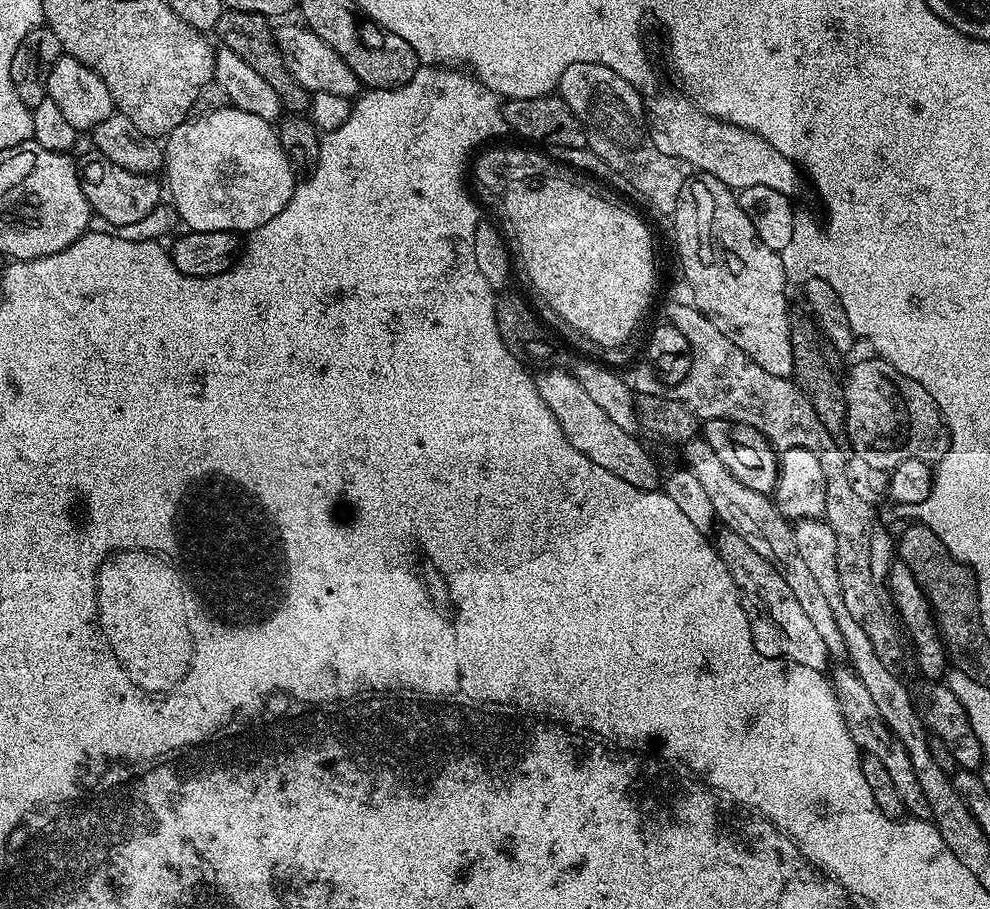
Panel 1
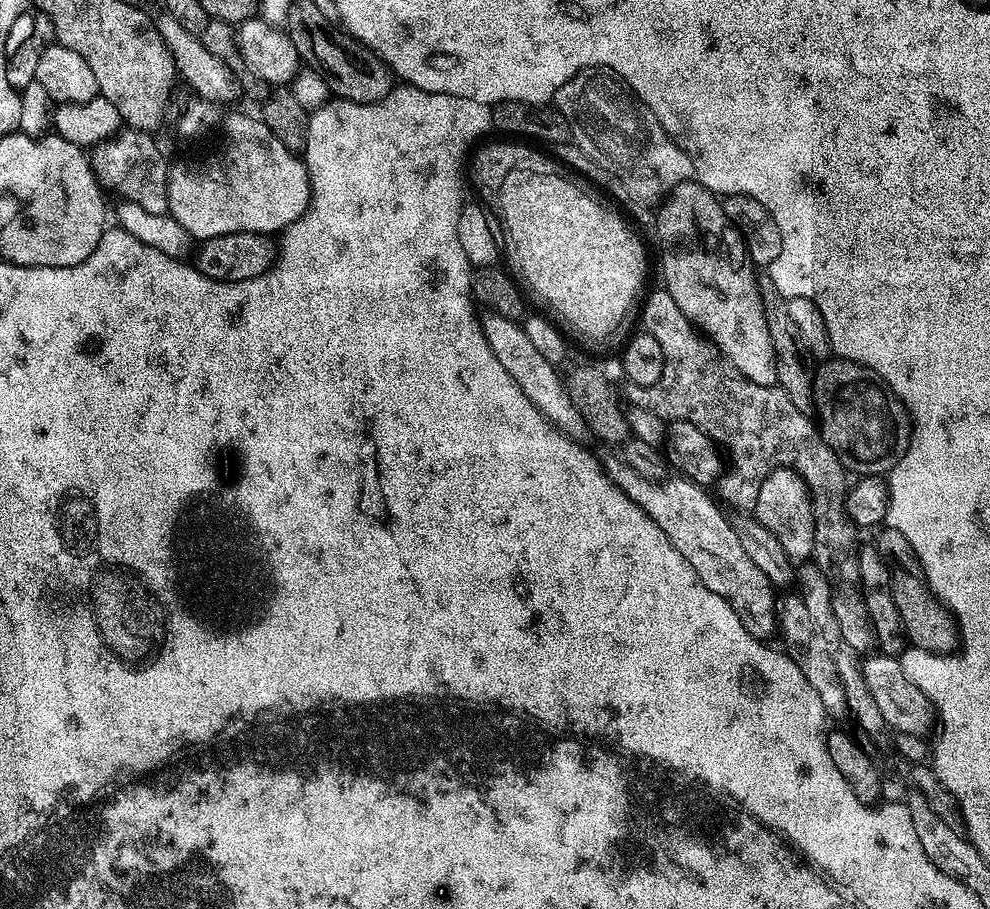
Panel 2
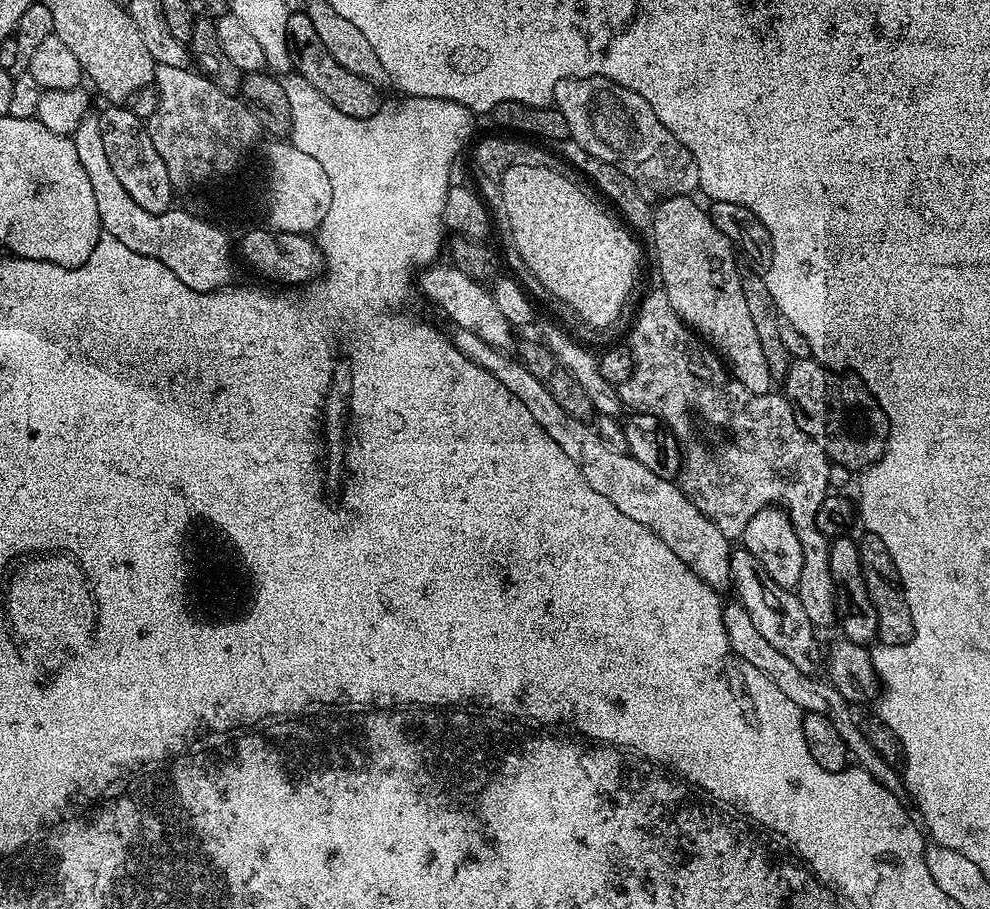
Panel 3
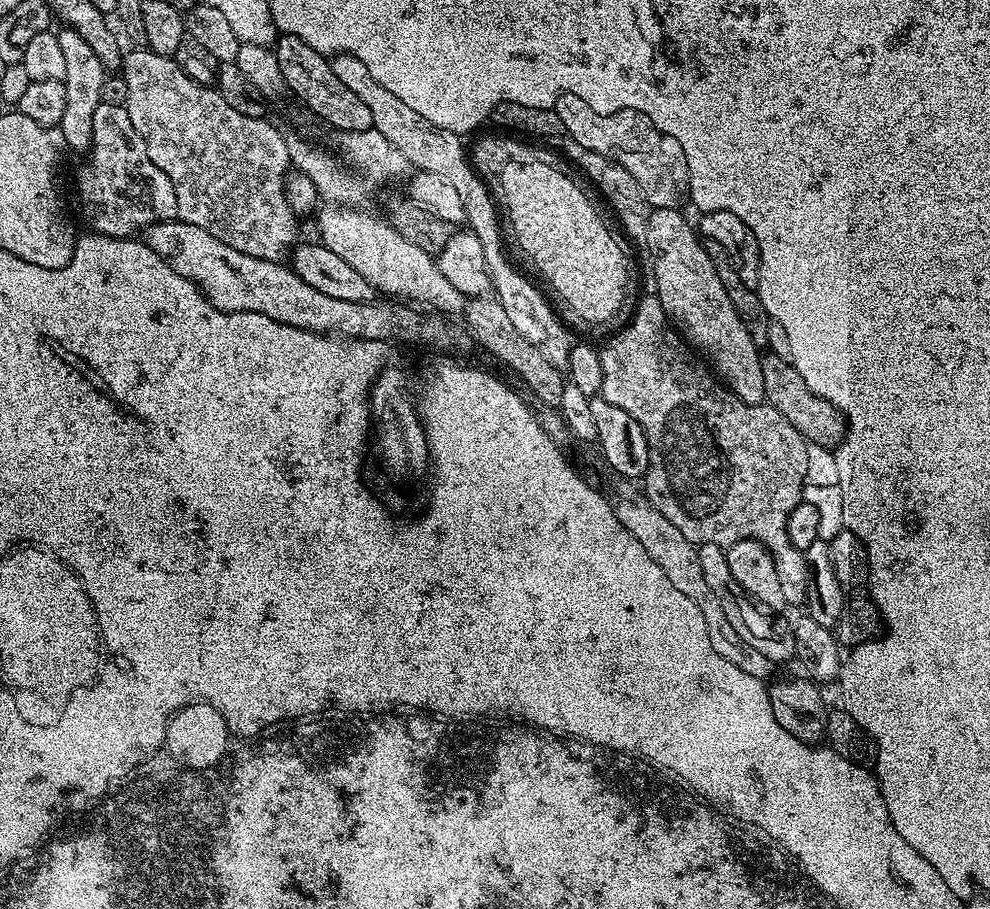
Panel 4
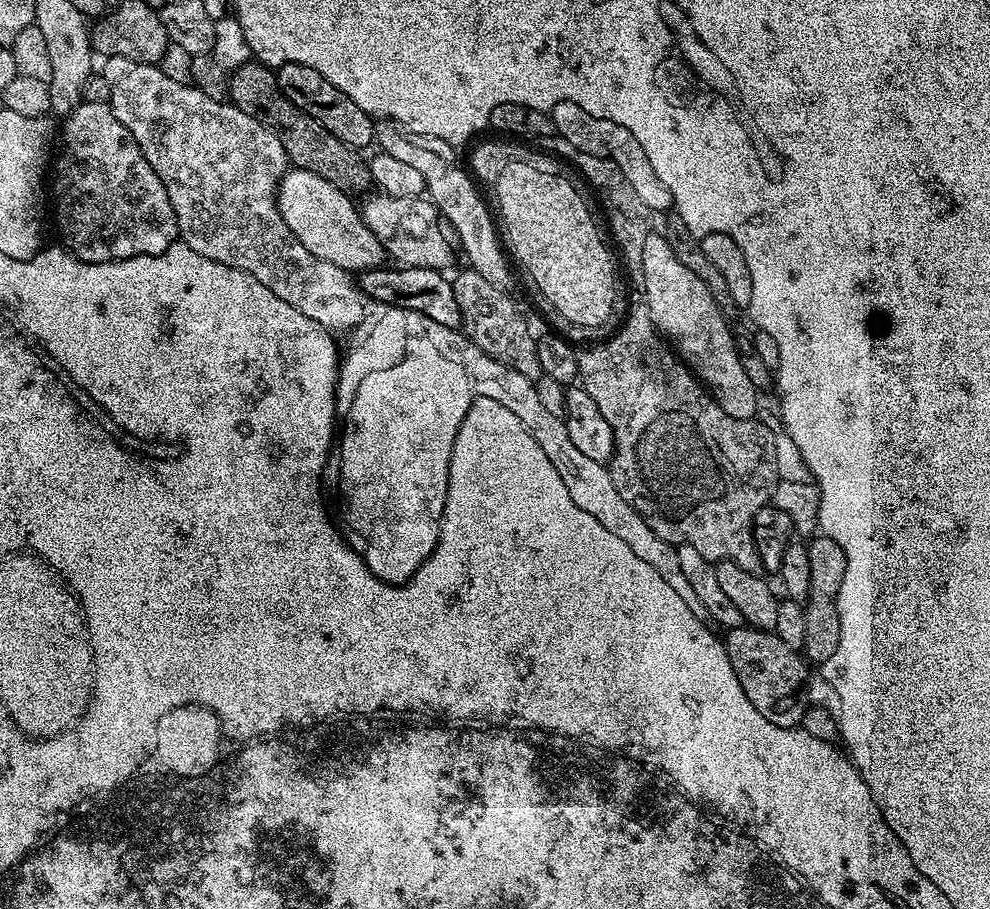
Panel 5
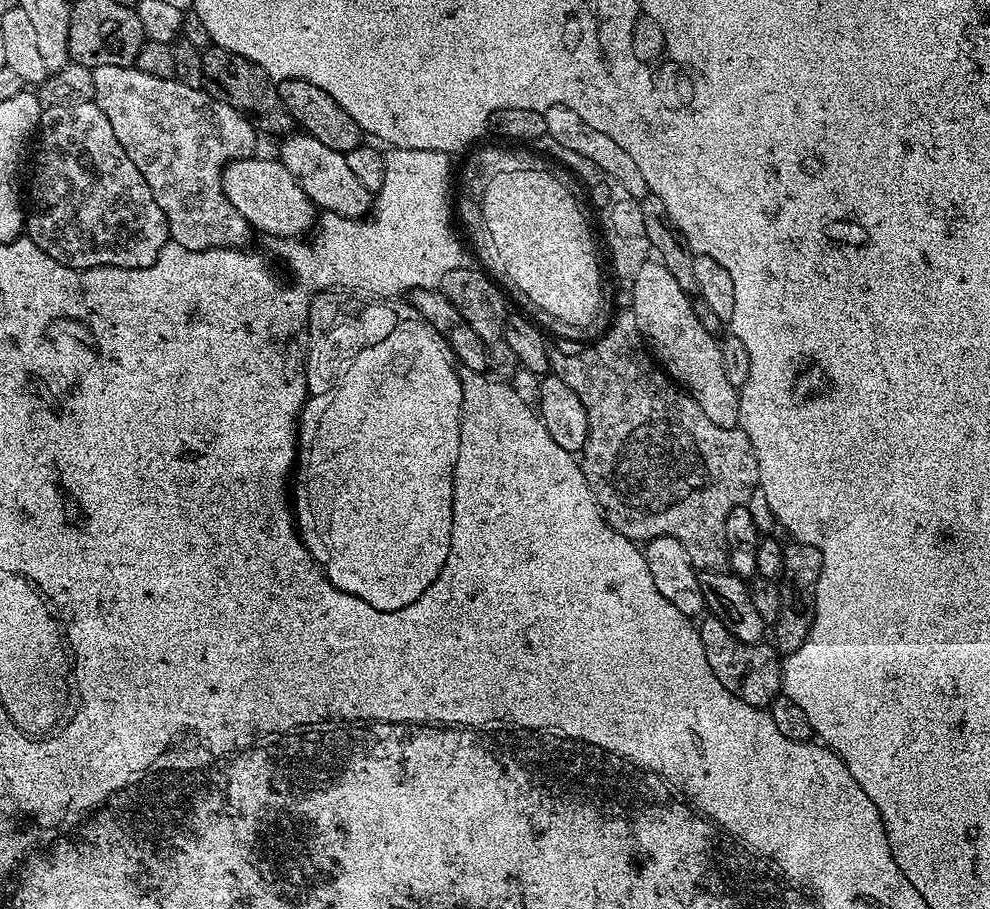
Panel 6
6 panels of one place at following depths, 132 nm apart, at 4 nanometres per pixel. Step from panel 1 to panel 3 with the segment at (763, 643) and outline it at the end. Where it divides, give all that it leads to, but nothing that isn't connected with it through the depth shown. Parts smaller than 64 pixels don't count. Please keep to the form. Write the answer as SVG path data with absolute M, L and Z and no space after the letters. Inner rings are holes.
M456 328L453 333L450 339L456 349L478 366L482 366L482 370L491 372L495 380L502 382L505 393L515 403L526 406L528 415L534 418L534 422L538 422L538 426L542 426L545 436L554 438L560 452L566 454L570 462L574 462L578 475L590 486L592 492L607 501L619 515L630 518L634 524L646 526L682 562L686 562L688 568L707 587L721 590L720 588L731 583L731 539L701 514L675 481L654 474L654 470L646 470L642 462L638 462L627 452L610 450L610 446L602 442L595 427L579 416L566 414L566 410L562 410L562 406L554 402L546 386L542 386L542 382L538 382L538 378L534 378L534 374L530 374L530 370L526 370L526 366L519 359L510 358L507 351L482 342L482 338L470 334L470 330Z

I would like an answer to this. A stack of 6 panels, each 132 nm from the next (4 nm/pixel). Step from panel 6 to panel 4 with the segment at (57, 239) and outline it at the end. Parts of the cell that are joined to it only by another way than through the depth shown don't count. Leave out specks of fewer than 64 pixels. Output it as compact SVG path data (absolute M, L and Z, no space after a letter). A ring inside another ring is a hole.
M101 103L94 110L94 134L86 159L76 176L76 188L85 214L100 227L97 229L101 233L132 238L151 224L177 219L178 198L174 198L174 186L168 175L150 162L150 150L146 150L142 134L134 130L134 122L130 122L124 106Z

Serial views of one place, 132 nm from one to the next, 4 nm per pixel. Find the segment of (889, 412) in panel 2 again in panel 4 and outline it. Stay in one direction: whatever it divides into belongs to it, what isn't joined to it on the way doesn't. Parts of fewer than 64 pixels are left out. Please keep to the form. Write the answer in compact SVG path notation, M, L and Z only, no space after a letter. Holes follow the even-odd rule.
M778 354L761 356L760 362L765 401L772 404L774 410L778 410L778 414L782 414L782 418L786 418L786 422L790 422L790 426L797 428L804 435L805 441L811 442L813 445L815 445L814 443L829 444L829 446L839 444L842 439L841 433L846 428L844 415L830 402L813 394L806 386L806 382L802 382L802 376L798 374L798 370L794 366L790 366L790 362L778 358Z

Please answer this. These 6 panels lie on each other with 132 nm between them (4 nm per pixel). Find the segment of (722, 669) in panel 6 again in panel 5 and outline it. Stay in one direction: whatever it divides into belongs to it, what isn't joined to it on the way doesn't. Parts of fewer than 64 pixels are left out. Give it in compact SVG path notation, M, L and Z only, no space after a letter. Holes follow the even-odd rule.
M740 625L737 628L729 629L724 636L725 648L727 650L728 661L733 666L738 676L739 685L746 693L746 698L750 699L754 708L758 710L764 718L773 722L776 728L799 727L806 712L806 684L808 682L807 661L803 655L779 638L774 632L765 629L756 629L747 625Z

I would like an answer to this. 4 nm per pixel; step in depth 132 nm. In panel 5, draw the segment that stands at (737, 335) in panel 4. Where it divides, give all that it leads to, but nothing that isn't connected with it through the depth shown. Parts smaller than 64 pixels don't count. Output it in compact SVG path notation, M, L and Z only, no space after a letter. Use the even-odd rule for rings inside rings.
M651 237L644 248L642 274L642 303L650 310L650 318L656 324L657 332L667 337L676 355L694 370L727 416L739 420L753 419L757 415L758 389L745 376L744 364L737 362L724 320L720 320L720 312L716 312L712 300L708 300L708 292L704 292L704 284L696 280L694 270L678 262L678 254L670 250L668 241Z

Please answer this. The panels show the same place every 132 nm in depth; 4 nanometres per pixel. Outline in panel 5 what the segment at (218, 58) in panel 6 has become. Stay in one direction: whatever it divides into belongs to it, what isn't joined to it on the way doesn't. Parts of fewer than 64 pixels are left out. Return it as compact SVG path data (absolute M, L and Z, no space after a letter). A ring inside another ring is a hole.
M249 62L233 69L228 77L227 99L242 110L242 114L250 114L250 118L262 122L262 126L271 130L278 142L282 142L282 150L286 150L289 161L295 167L310 170L349 194L367 193L367 188L373 187L371 170L364 160L360 161L361 153L334 138L334 134L330 134L322 122L310 118L310 114L294 106L294 102L290 102L290 98L286 98L280 89L277 73L268 65Z

